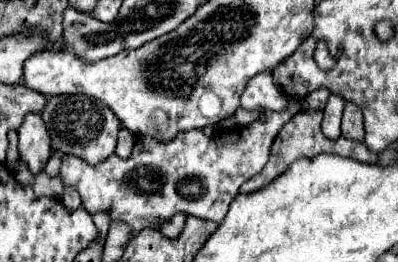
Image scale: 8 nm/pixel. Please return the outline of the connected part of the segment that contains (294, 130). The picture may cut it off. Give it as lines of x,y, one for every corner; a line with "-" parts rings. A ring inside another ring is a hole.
309,109
309,111
301,111
299,115
295,115
295,119
291,119
289,123
283,125
283,129
279,131
279,135
273,141
271,157
269,157
267,165
263,167
263,171
259,175
255,175
247,183
243,183
241,193
253,193
253,191
265,187
271,179
279,177
297,157
305,157
307,153
337,153
337,155
343,155
343,157
355,157
357,161
363,161
363,163
377,163
377,159
379,159
379,155
369,151
365,143
351,141
351,139
345,139
345,137
339,137
335,141
327,139
321,131
321,111

